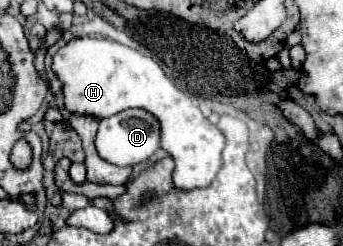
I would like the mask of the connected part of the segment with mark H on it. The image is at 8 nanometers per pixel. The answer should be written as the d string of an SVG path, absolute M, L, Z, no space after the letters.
M76 37L68 41L54 55L52 69L64 83L66 109L72 113L88 113L94 115L96 119L110 117L130 107L138 107L152 113L160 123L160 147L174 159L172 179L178 189L194 189L194 187L206 189L212 185L216 173L222 167L222 151L226 147L226 137L218 129L218 123L212 125L202 115L199 102L203 100L211 102L212 111L216 111L220 117L222 115L236 117L244 121L248 127L250 115L241 109L236 109L234 99L236 97L259 99L252 96L253 93L218 97L218 99L192 95L188 91L178 89L152 57L146 57L132 47L102 37Z

